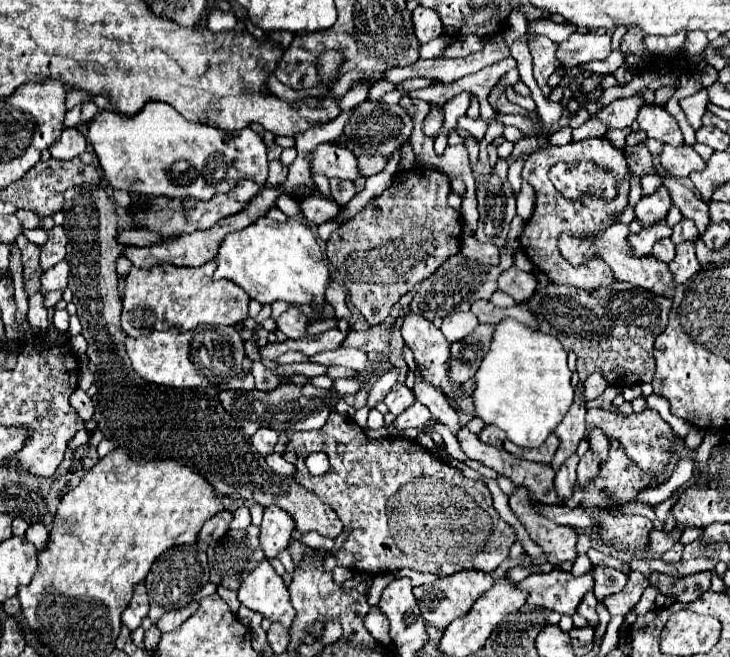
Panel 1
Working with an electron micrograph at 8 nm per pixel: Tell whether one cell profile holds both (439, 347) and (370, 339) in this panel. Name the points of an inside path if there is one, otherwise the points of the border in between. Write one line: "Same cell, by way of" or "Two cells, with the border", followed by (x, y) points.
Two cells, with the border (405, 317), (405, 321), (401, 330), (405, 344)

